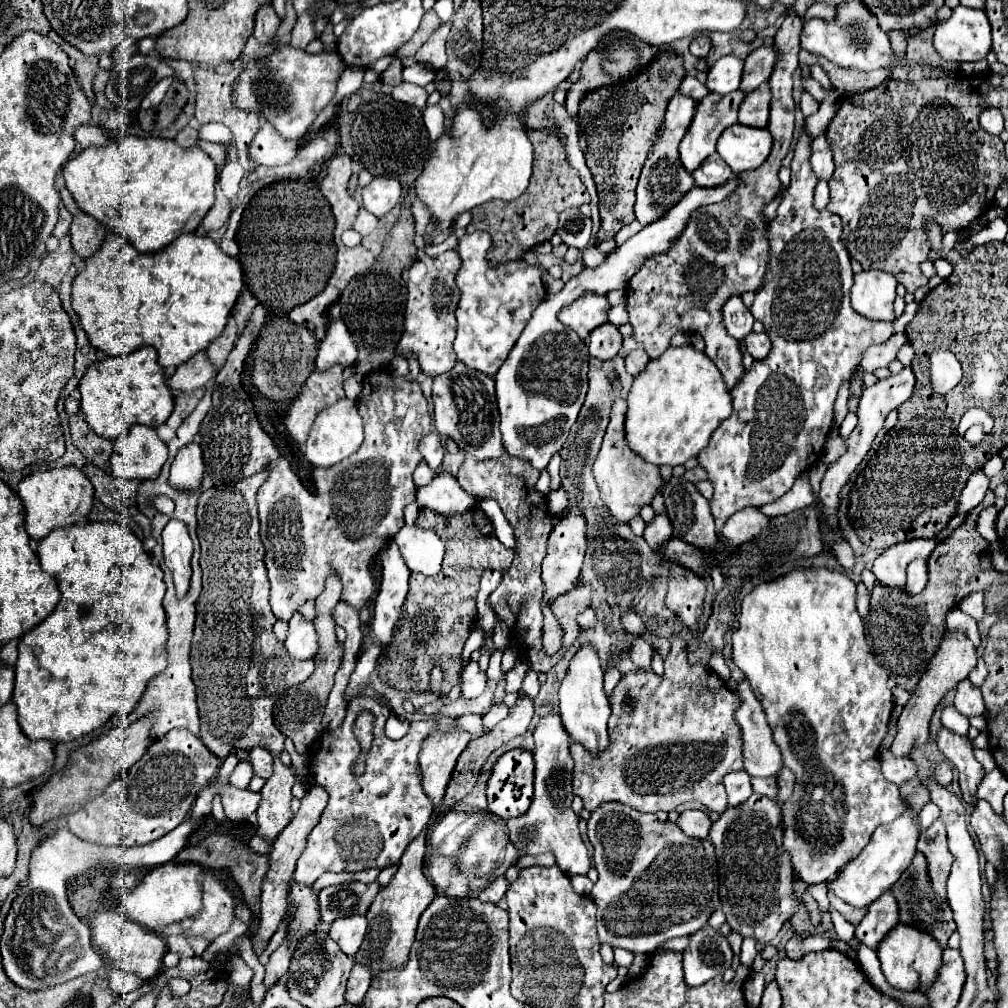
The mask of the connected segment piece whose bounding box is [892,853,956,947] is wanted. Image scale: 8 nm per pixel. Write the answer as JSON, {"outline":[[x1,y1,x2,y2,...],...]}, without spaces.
{"outline":[[916,853,904,875,892,885,892,895,898,899,898,909,900,909,900,923,910,925,918,931,924,931,932,935,942,947,946,947,948,937,956,931,956,923,952,917,952,909,948,907,946,899,940,899,932,887,928,887,928,867,926,859,922,853]]}

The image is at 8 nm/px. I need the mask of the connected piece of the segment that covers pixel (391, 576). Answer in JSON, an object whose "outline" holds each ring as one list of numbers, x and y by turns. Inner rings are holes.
{"outline":[[388,543,380,553,380,559,382,559,382,583,374,599,372,631,380,641,380,645,388,647,394,639,396,623,400,619,402,605,408,595,410,571,396,543]]}

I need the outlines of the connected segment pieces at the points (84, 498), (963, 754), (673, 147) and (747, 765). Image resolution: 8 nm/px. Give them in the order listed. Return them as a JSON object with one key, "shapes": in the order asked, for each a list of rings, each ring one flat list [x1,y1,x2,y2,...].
{"shapes":[[[78,467,36,471,20,481,18,495,24,503,26,531,32,539,44,539,50,531,58,527,74,525,80,517,86,517,90,513,94,503,94,487]],[[942,727,940,735,938,735,938,747,958,769,958,781,962,787,964,801,968,805,976,807,976,803,978,803,976,791,978,791,982,779,986,777,986,771,972,753,972,741,968,737,954,735]],[[676,93,666,109,666,117,664,117,664,127,660,129,658,141,654,143,644,167,642,167,642,175,638,181,638,189,636,189,636,205,634,205,634,213,636,219,642,225,654,223,656,219,664,217,692,187,696,187,692,173,684,171,682,163,680,163,680,155,678,155,678,143,682,141,690,121,692,121,692,113,694,113,694,99,684,97,680,93]],[[746,679,738,683,736,693,742,701,736,711,736,721,744,739,744,769,750,777,774,777,782,769,782,755,772,739,762,705]]]}

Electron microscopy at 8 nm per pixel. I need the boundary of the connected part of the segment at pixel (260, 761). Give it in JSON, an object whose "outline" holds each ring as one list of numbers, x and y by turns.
{"outline":[[262,747,250,749,248,755,250,755,248,761,250,761,252,769,254,769,254,775,258,775,262,779,268,779,272,775,272,755]]}

